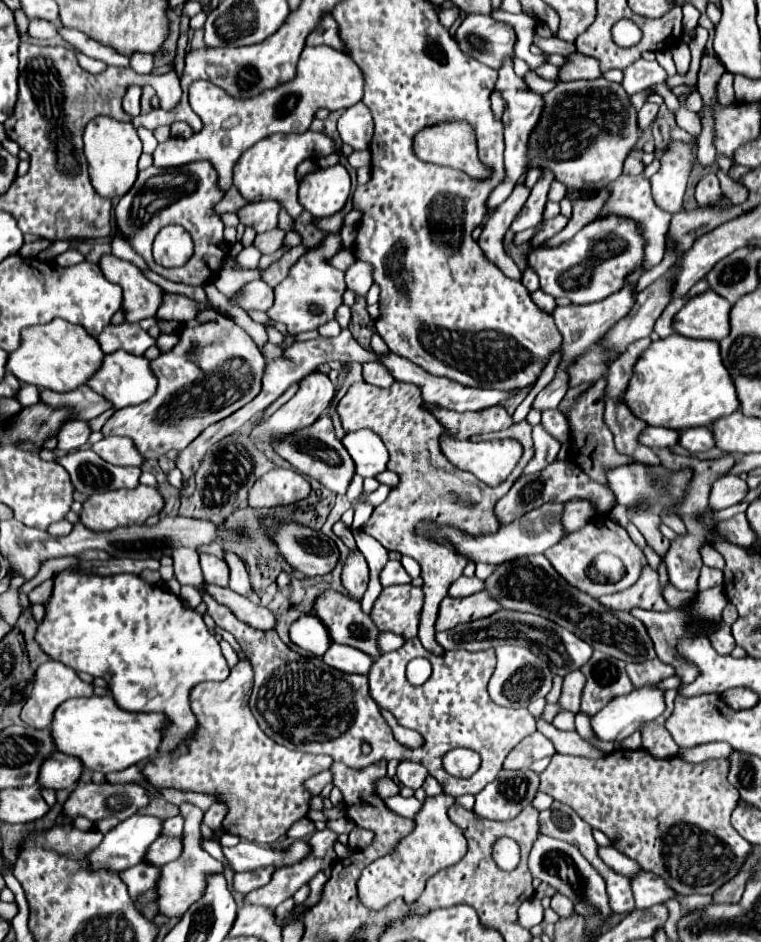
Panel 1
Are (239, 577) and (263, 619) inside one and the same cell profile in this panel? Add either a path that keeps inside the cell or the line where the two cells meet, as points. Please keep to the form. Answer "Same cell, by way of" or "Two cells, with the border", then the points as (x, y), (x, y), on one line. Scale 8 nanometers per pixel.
Two cells, with the border (228, 587), (231, 590), (234, 590), (237, 594), (240, 594), (242, 597), (248, 598), (253, 604), (260, 605)

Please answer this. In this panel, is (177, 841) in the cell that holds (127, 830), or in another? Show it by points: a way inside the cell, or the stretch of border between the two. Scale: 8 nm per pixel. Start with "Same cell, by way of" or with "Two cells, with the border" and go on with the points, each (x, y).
Two cells, with the border (144, 861), (145, 854), (147, 854), (149, 846), (152, 846), (153, 842), (156, 842), (157, 838), (160, 838), (162, 835)

